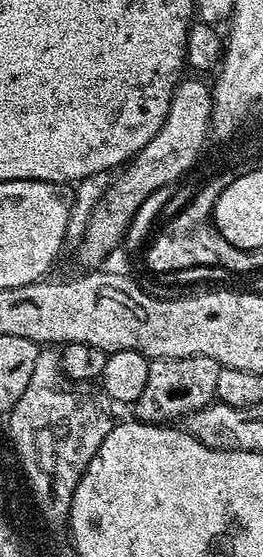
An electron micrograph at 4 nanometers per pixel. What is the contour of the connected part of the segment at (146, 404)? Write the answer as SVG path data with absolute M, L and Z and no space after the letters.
M205 356L188 358L153 358L149 361L149 377L141 396L133 404L134 417L140 422L175 424L188 414L216 401L217 376L221 367L217 360Z

